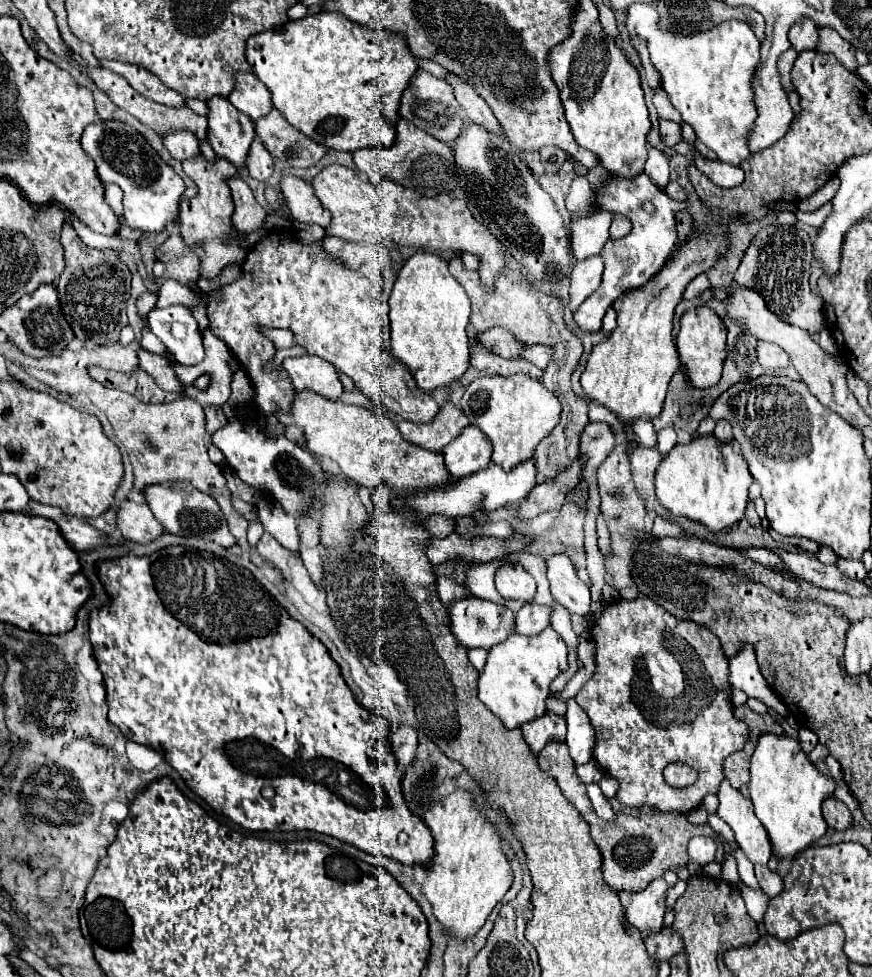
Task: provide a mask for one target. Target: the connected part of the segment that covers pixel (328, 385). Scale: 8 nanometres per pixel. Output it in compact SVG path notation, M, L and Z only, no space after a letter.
M301 356L301 358L285 358L283 370L287 372L295 390L309 388L329 400L339 398L343 394L343 386L337 378L335 368L317 356Z

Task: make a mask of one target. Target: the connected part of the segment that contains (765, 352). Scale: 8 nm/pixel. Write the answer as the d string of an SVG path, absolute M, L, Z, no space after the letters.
M769 342L757 344L757 360L765 370L779 370L789 364L789 356L779 346L773 346Z

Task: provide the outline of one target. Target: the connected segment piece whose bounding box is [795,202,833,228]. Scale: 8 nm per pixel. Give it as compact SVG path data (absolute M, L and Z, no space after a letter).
M831 202L829 204L825 204L825 206L821 206L817 212L811 212L811 214L807 214L807 212L795 212L795 216L797 216L797 220L799 222L805 222L805 224L809 224L809 226L815 226L815 228L819 228L825 220L827 220L827 216L833 212L833 208L831 208Z

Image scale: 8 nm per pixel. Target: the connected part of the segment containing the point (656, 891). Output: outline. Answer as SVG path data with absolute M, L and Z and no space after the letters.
M659 878L649 882L649 886L641 892L633 892L631 906L625 910L625 922L635 926L643 938L657 934L657 930L663 928L667 888L667 882Z

